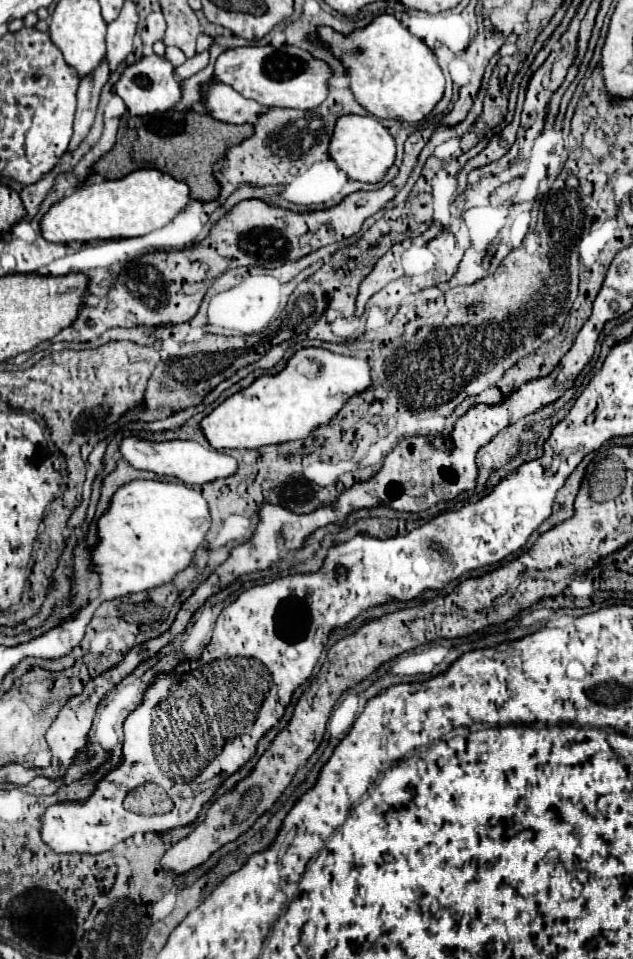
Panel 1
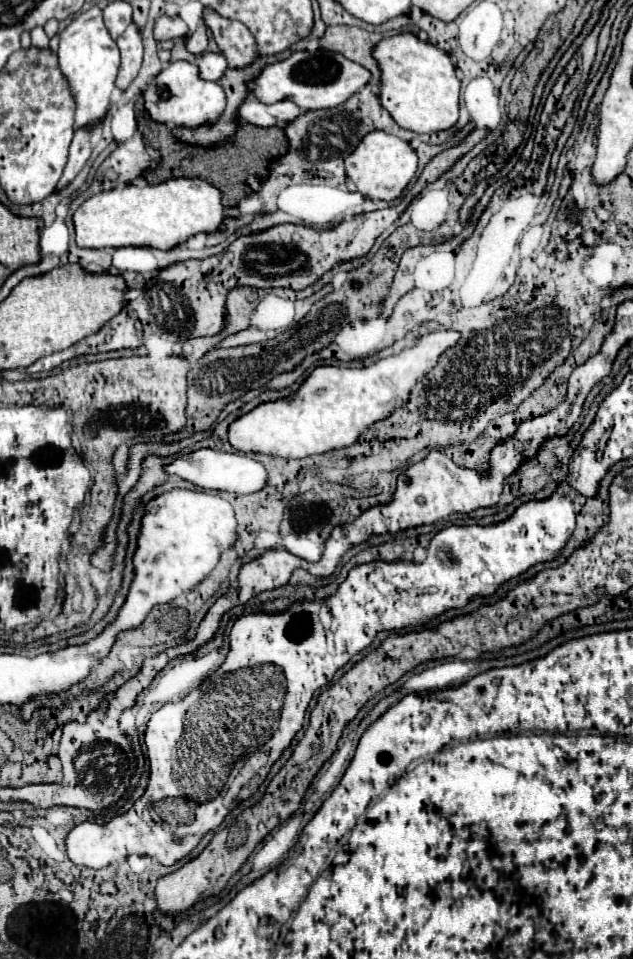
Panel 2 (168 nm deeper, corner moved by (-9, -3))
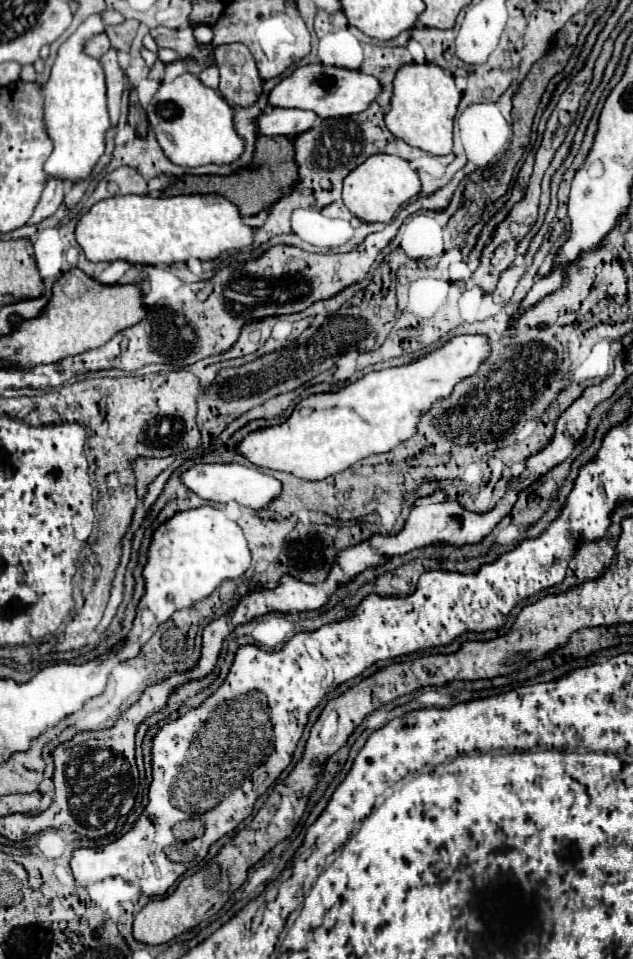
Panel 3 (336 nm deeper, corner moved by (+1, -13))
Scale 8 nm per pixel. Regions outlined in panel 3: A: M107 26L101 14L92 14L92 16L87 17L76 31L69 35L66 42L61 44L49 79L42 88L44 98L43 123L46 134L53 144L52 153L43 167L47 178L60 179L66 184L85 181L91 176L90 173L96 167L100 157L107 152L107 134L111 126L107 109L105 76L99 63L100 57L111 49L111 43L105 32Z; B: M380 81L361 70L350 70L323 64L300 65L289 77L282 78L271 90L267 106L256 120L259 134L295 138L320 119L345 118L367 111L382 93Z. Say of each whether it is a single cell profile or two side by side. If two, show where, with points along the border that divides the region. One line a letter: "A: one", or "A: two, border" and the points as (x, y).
A: two, border (104, 32), (96, 34), (82, 45), (85, 54), (99, 59)
B: two, border (269, 106), (297, 107), (311, 110), (319, 119)

